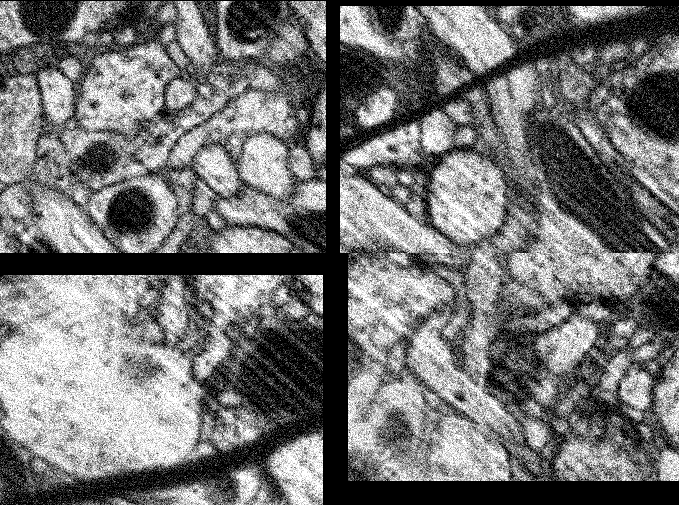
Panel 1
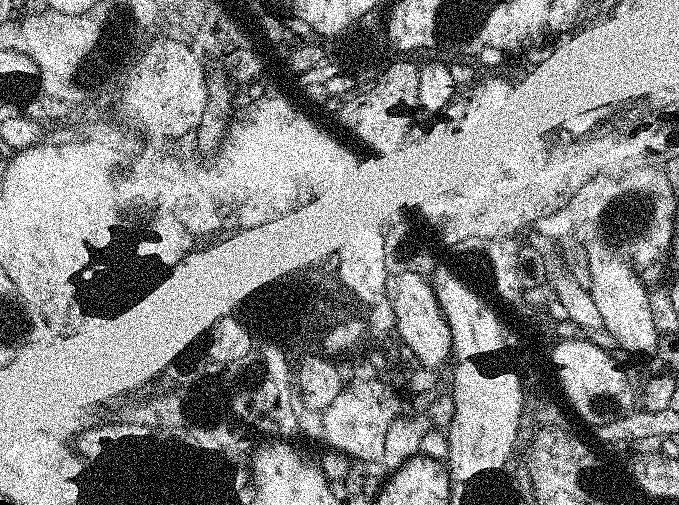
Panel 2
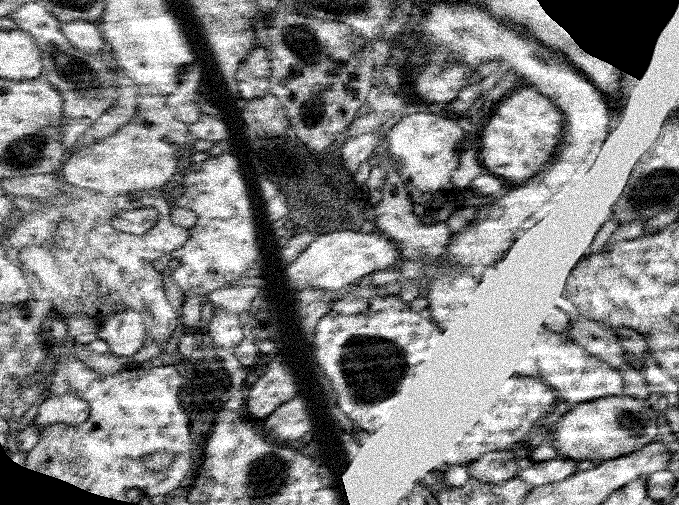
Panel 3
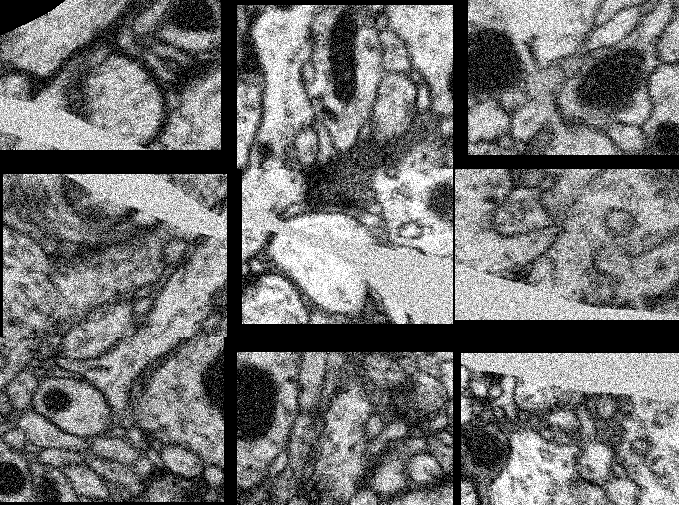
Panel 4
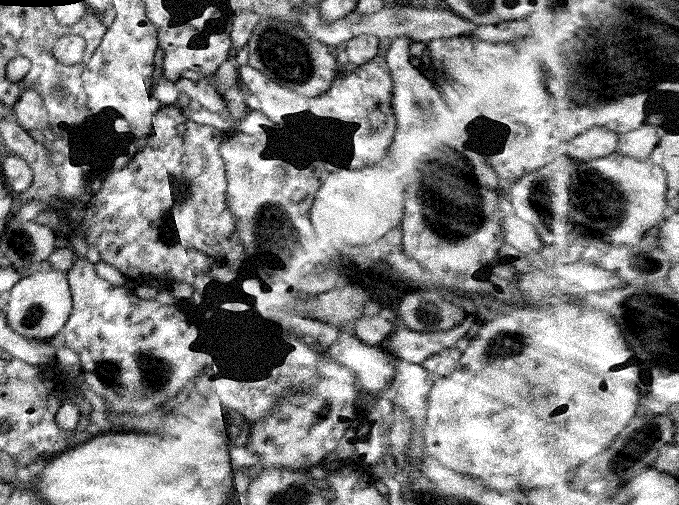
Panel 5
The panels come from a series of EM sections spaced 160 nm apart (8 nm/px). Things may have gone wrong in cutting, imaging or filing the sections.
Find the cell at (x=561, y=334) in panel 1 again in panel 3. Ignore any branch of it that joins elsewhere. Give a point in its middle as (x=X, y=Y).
(x=125, y=332)

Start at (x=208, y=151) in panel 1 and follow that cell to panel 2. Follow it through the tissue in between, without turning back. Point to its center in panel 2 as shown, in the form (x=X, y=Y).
(x=572, y=296)

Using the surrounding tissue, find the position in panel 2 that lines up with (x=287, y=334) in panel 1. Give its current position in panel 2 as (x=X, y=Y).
(x=302, y=274)

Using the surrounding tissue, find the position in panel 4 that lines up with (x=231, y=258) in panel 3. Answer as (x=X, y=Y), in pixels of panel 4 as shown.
(x=465, y=246)

